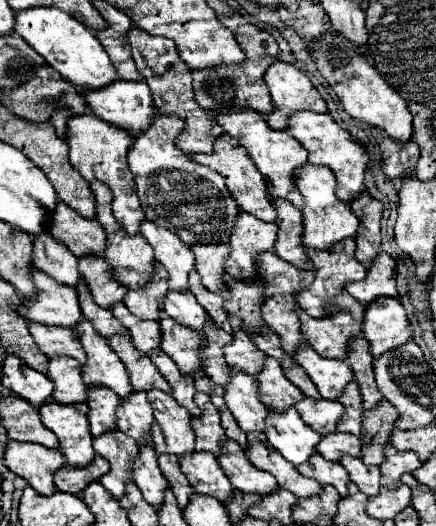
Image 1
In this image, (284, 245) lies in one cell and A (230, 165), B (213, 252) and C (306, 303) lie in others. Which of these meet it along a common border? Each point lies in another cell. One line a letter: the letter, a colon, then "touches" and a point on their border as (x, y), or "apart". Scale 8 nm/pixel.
A: touches (275, 208)
B: apart
C: touches (309, 258)

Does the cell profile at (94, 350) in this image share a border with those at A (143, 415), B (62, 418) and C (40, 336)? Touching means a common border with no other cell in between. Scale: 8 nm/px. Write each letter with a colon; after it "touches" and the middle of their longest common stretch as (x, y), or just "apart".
A: touches (127, 396)
B: apart
C: touches (81, 345)

